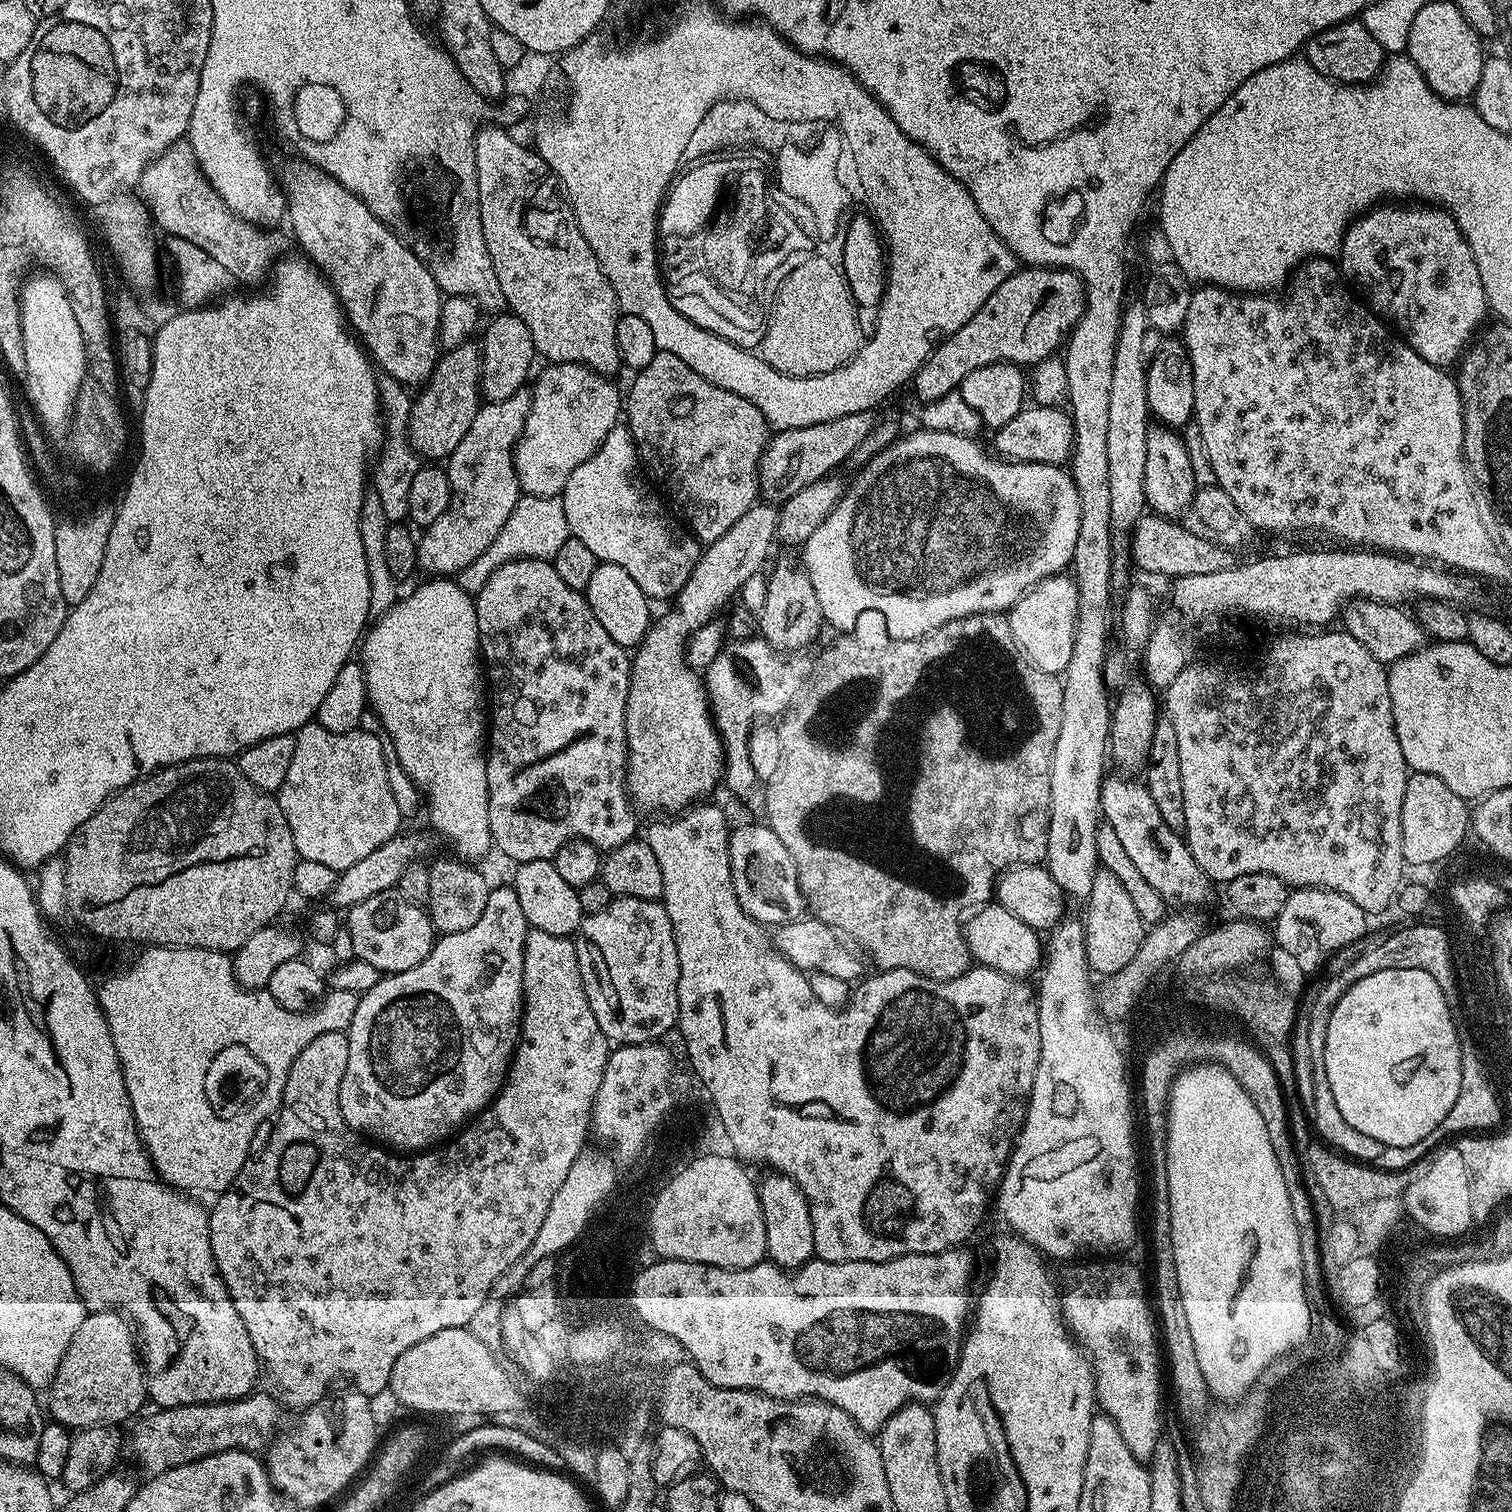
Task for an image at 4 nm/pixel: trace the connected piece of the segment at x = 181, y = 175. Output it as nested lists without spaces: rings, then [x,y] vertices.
[[[185,138],[179,140],[162,153],[154,163],[148,164],[140,179],[139,189],[146,190],[144,200],[149,210],[149,215],[165,231],[168,236],[176,236],[188,240],[188,242],[199,246],[201,250],[215,259],[217,263],[223,265],[227,271],[236,279],[237,283],[248,284],[250,286],[260,283],[269,277],[275,262],[280,257],[287,255],[292,247],[291,237],[285,232],[278,232],[276,228],[265,228],[256,224],[248,223],[240,216],[236,216],[226,202],[222,201],[209,180],[202,174],[201,167],[198,166],[197,158],[194,157],[193,146]]]

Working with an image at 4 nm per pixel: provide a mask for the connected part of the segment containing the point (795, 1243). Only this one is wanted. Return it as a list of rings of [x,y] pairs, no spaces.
[[[768,1175],[772,1176],[766,1177],[764,1181],[761,1179],[758,1184],[762,1218],[766,1226],[766,1256],[777,1268],[795,1270],[813,1259],[816,1250],[808,1199],[789,1176]]]

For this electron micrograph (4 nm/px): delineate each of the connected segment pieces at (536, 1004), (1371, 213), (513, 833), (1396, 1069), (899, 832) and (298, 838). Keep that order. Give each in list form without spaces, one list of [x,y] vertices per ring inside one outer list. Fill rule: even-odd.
[[[534,928],[529,931],[524,947],[522,1039],[517,1043],[512,1062],[508,1066],[504,1087],[500,1089],[496,1099],[459,1135],[449,1139],[441,1147],[445,1147],[441,1152],[424,1150],[401,1158],[395,1151],[369,1142],[344,1121],[338,1102],[342,1074],[346,1074],[346,1058],[350,1058],[348,1037],[344,1032],[318,1034],[318,1038],[314,1038],[314,1042],[310,1042],[310,1046],[306,1046],[306,1050],[302,1050],[298,1058],[294,1058],[290,1074],[286,1078],[284,1098],[271,1125],[272,1133],[269,1134],[264,1149],[260,1153],[257,1151],[242,1166],[229,1188],[215,1197],[213,1204],[216,1205],[208,1212],[210,1246],[216,1268],[224,1279],[229,1298],[234,1302],[234,1310],[238,1310],[246,1326],[259,1363],[263,1367],[265,1364],[269,1374],[288,1391],[284,1396],[285,1401],[283,1400],[285,1405],[293,1404],[299,1410],[304,1410],[321,1403],[329,1395],[328,1387],[339,1376],[368,1376],[369,1389],[372,1392],[389,1387],[392,1367],[402,1353],[442,1330],[463,1328],[470,1324],[474,1314],[493,1295],[492,1287],[499,1282],[500,1275],[503,1277],[516,1260],[527,1254],[546,1219],[551,1199],[558,1193],[558,1188],[565,1181],[574,1160],[585,1150],[584,1139],[589,1139],[590,1136],[594,1098],[598,1094],[598,1086],[602,1086],[602,1074],[606,1070],[609,1051],[610,1041],[598,1026],[598,1018],[594,1018],[594,1010],[590,1010],[590,1002],[586,998],[575,939],[546,934],[546,930]]]
[[[1377,206],[1365,212],[1363,216],[1348,226],[1348,233],[1345,234],[1338,253],[1338,267],[1357,289],[1360,287],[1364,291],[1363,299],[1377,316],[1387,321],[1423,360],[1445,370],[1451,369],[1451,364],[1453,363],[1453,367],[1463,357],[1469,345],[1477,339],[1478,333],[1485,323],[1485,321],[1483,322],[1484,315],[1489,315],[1490,312],[1486,290],[1482,286],[1482,274],[1478,274],[1478,262],[1474,262],[1474,254],[1470,250],[1468,240],[1461,234],[1460,227],[1454,222],[1452,215],[1442,208],[1435,206]]]
[[[515,560],[514,562],[506,562],[506,566],[498,566],[498,570],[494,570],[494,574],[490,574],[490,578],[486,580],[486,586],[482,586],[482,590],[475,593],[474,599],[476,602],[476,617],[478,618],[480,650],[483,663],[486,665],[486,680],[490,685],[490,743],[486,748],[486,755],[488,757],[488,761],[486,762],[486,786],[488,787],[488,825],[490,826],[490,834],[492,835],[492,843],[495,851],[500,851],[502,855],[516,860],[515,863],[517,865],[522,865],[526,862],[534,862],[535,860],[552,860],[558,854],[560,847],[571,840],[585,840],[594,845],[595,848],[601,850],[620,848],[626,842],[630,842],[637,835],[635,816],[637,813],[630,803],[630,797],[626,787],[626,781],[628,779],[626,702],[628,701],[630,678],[632,677],[632,662],[629,653],[622,646],[618,646],[618,642],[614,642],[614,638],[610,638],[610,634],[606,634],[606,629],[602,626],[602,622],[598,622],[598,618],[594,618],[594,610],[590,610],[587,595],[578,590],[570,590],[570,586],[566,586],[566,582],[562,582],[562,577],[558,574],[558,570],[554,570],[554,566],[549,561]]]
[[[1417,968],[1373,970],[1369,976],[1347,985],[1328,1016],[1322,1059],[1328,1092],[1342,1118],[1383,1147],[1419,1144],[1449,1114],[1456,1100],[1456,1084],[1460,1084],[1456,1040],[1452,1040],[1452,1024],[1448,1024],[1440,988],[1426,970]]]
[[[867,612],[856,619],[852,632],[836,639],[840,640],[829,646],[820,673],[811,677],[794,709],[779,721],[780,765],[768,780],[768,789],[762,792],[764,808],[768,811],[767,827],[790,850],[800,889],[815,919],[855,942],[870,960],[872,955],[877,969],[909,968],[931,980],[953,980],[968,971],[973,963],[964,939],[964,912],[971,913],[993,899],[998,877],[1005,870],[1022,864],[1039,865],[1048,859],[1050,758],[1054,758],[1058,730],[1062,730],[1063,683],[1028,660],[1014,642],[1007,615],[994,612],[951,620],[931,634],[913,640],[895,640],[883,620]]]
[[[315,722],[303,724],[294,733],[294,758],[290,758],[286,782],[282,782],[278,793],[282,814],[286,814],[286,822],[290,822],[290,834],[294,834],[297,857],[300,860],[322,862],[322,866],[330,866],[338,874],[354,866],[356,856],[362,857],[362,854],[354,854],[354,788],[384,788],[386,782],[390,782],[388,760],[384,757],[384,748],[379,738],[372,732],[364,731],[334,734]]]

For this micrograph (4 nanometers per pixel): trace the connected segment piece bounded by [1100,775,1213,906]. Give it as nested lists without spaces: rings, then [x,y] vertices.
[[[1109,775],[1100,791],[1100,810],[1114,834],[1118,834],[1126,855],[1132,859],[1142,878],[1162,894],[1165,902],[1177,900],[1180,906],[1196,906],[1192,904],[1202,903],[1211,894],[1213,885],[1202,866],[1194,862],[1183,835],[1171,829],[1158,814],[1153,798],[1139,779]]]

